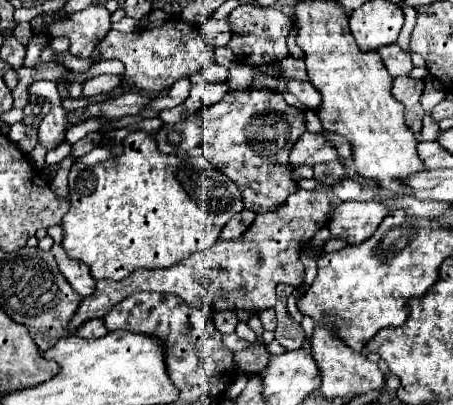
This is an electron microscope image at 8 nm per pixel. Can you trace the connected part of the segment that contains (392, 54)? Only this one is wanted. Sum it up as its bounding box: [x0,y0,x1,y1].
[379,44,413,76]

